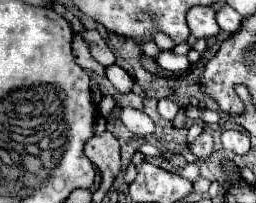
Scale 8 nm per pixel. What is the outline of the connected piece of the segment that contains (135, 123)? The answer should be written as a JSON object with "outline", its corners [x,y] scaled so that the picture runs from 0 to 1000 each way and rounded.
{"outline":[[[480,532],[473,552],[473,601],[535,670],[551,680],[582,680],[582,670],[605,670],[613,650],[613,621],[605,601],[551,542],[520,542],[520,532]]]}

